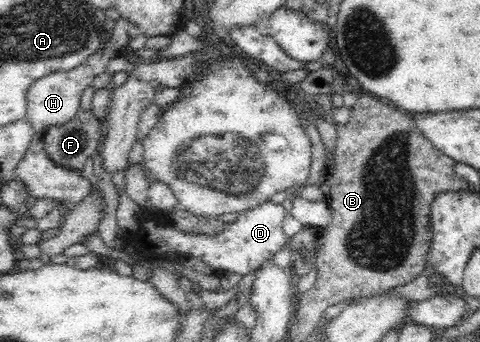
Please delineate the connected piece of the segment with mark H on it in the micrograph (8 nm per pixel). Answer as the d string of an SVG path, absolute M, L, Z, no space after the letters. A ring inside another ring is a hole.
M99 52L91 54L87 59L77 67L69 71L53 72L45 77L38 79L27 90L27 122L33 126L33 130L37 133L45 132L49 127L63 125L69 123L77 115L80 109L80 99L82 98L84 89L93 83L93 79L101 73L105 73L105 69L109 63L103 60L103 55Z

